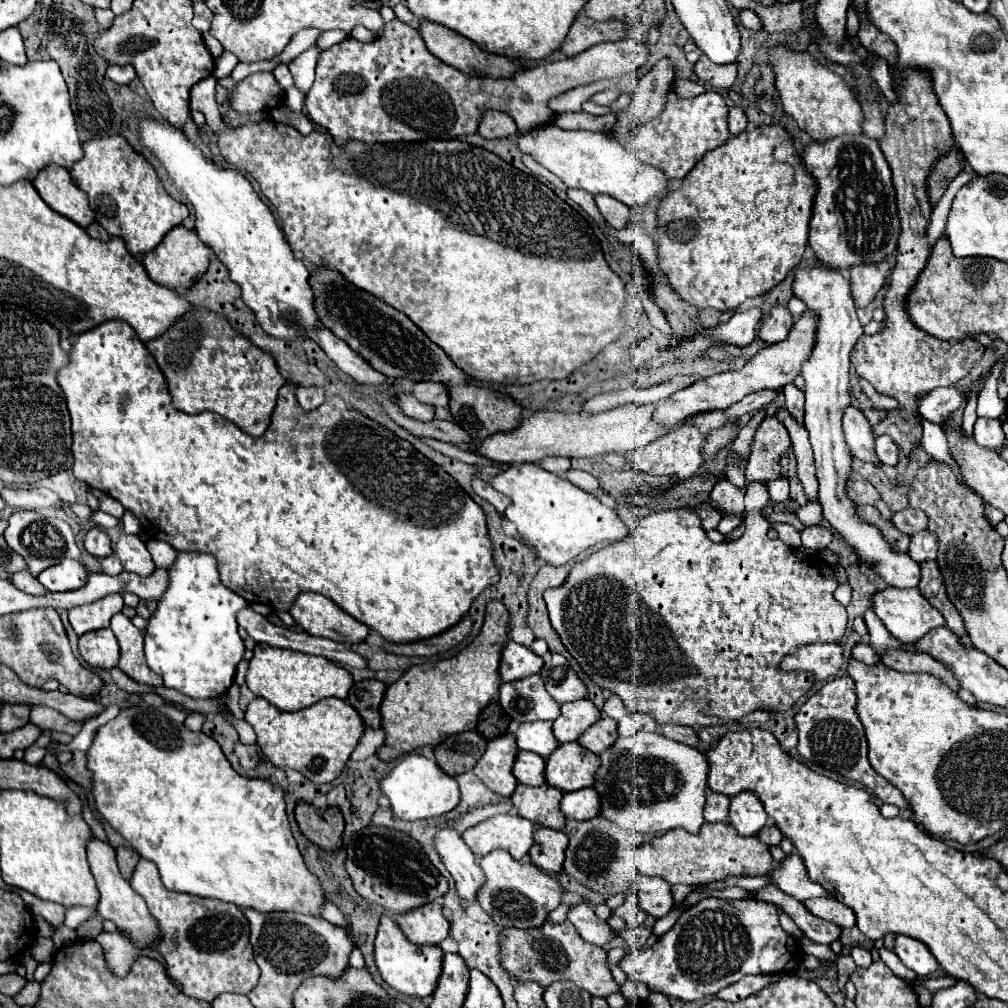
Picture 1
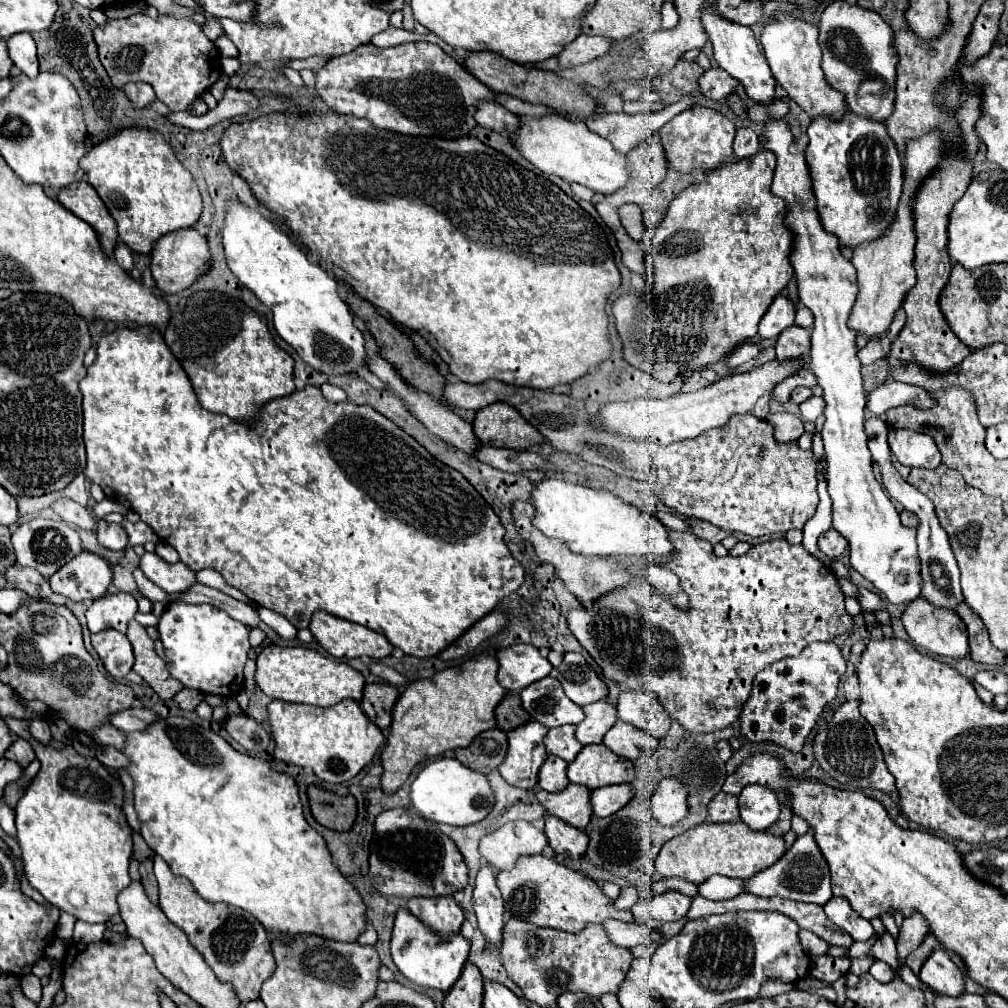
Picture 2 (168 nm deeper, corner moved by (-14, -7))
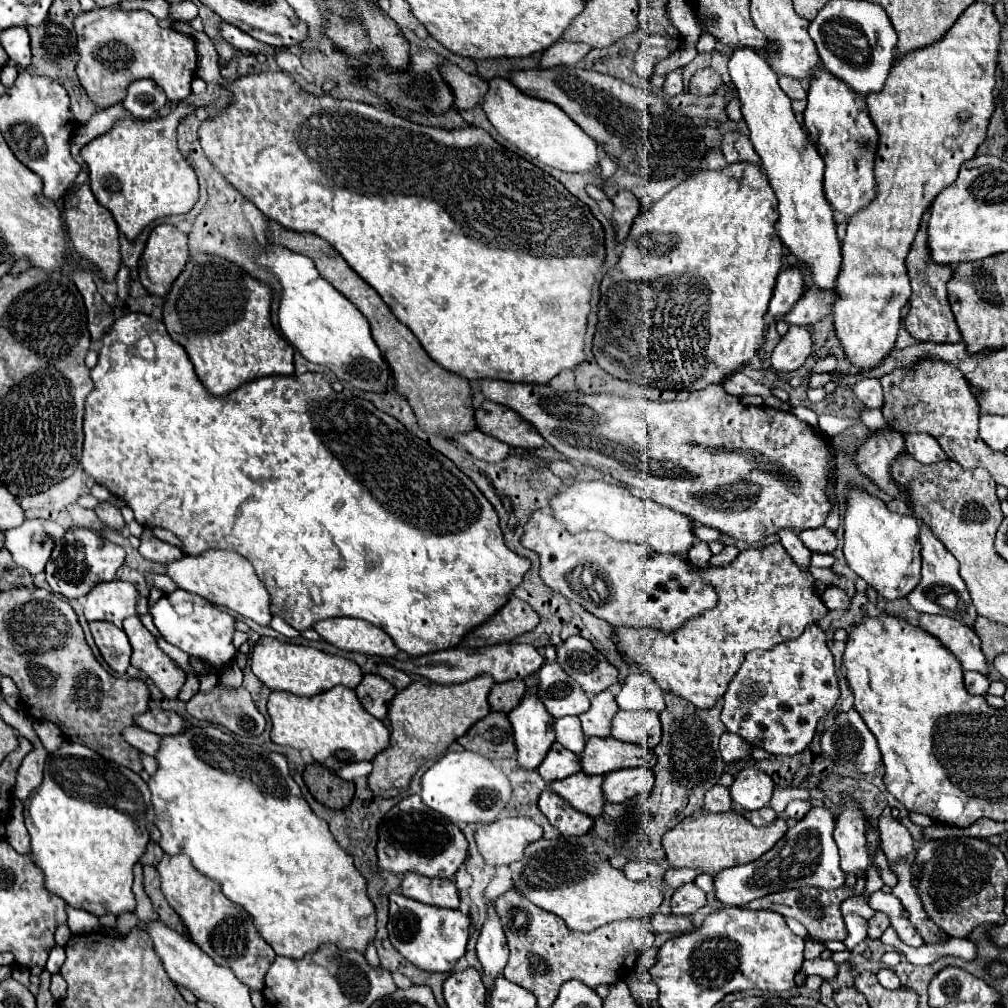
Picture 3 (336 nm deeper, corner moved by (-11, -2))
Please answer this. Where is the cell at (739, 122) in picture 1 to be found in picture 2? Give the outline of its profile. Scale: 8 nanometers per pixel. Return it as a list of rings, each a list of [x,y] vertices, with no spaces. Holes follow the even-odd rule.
[[[742,127],[742,129],[736,131],[732,147],[734,147],[736,159],[746,159],[746,157],[752,157],[760,151],[760,141],[758,141],[758,135],[752,129]]]

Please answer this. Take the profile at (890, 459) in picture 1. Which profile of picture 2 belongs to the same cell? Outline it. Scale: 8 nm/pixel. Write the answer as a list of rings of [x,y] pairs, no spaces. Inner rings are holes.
[[[890,429],[888,445],[898,461],[906,467],[936,469],[940,465],[940,451],[930,435],[906,429]]]

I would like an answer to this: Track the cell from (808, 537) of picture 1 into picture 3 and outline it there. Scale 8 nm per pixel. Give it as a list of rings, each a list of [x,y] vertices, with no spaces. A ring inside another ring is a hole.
[[[827,526],[821,528],[811,528],[811,530],[801,530],[799,538],[811,552],[821,552],[821,554],[833,554],[837,548],[837,534],[829,530]]]

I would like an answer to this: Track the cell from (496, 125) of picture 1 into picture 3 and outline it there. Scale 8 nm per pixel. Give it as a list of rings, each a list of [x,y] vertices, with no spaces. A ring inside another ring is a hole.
[[[447,62],[443,66],[443,78],[451,86],[451,90],[455,94],[455,106],[459,110],[471,110],[471,108],[483,104],[483,98],[485,98],[489,86],[479,76],[471,76],[471,74],[463,72],[459,66]]]

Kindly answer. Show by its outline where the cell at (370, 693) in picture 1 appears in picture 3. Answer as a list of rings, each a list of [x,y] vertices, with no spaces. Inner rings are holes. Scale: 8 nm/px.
[[[365,674],[363,680],[359,682],[359,686],[355,688],[359,702],[363,704],[363,708],[383,720],[387,716],[389,704],[393,700],[393,696],[397,694],[395,686],[391,682],[387,682],[385,678],[381,678],[379,674]]]

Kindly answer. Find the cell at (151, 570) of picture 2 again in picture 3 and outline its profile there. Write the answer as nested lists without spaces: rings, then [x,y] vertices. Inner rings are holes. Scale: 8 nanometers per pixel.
[[[207,550],[201,556],[183,556],[175,562],[165,564],[165,574],[177,584],[177,588],[199,594],[217,606],[225,606],[233,612],[239,612],[253,622],[267,626],[271,620],[269,612],[269,594],[265,586],[253,572],[253,566],[239,554],[229,550]]]

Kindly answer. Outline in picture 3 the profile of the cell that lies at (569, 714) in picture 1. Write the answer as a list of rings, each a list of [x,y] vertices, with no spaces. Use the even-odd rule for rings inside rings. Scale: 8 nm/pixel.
[[[601,692],[591,696],[591,708],[579,716],[585,736],[609,736],[611,720],[619,710],[615,696],[611,692]]]

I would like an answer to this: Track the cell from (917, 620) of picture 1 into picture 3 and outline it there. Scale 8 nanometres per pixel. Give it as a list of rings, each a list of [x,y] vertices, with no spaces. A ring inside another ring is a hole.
[[[919,614],[919,628],[935,636],[963,666],[963,670],[977,670],[987,674],[987,662],[979,648],[979,638],[969,626],[947,616]]]

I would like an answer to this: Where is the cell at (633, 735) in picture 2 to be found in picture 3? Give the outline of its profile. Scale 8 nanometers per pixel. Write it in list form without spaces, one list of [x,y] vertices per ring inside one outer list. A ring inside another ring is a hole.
[[[619,710],[611,724],[611,736],[621,742],[639,744],[653,750],[661,742],[659,716],[647,710],[639,710],[639,712]]]

